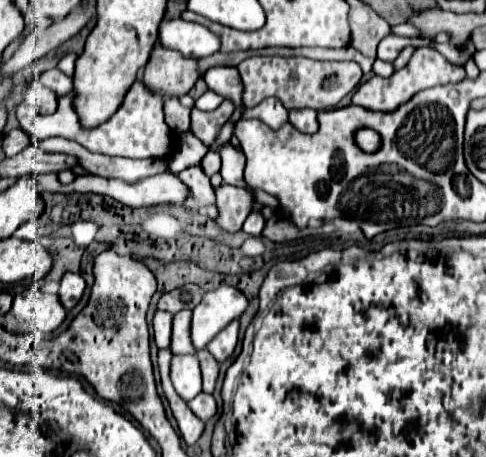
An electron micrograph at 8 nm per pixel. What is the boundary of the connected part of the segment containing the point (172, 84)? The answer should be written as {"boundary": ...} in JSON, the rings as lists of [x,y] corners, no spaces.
{"boundary":[[[160,44],[154,46],[142,76],[144,86],[150,86],[148,90],[156,90],[156,94],[164,94],[164,98],[180,98],[188,94],[196,80],[196,60],[184,58],[176,50],[168,50]]]}

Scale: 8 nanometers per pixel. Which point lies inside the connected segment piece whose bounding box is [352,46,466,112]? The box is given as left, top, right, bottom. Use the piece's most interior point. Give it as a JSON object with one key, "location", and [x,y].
{"location":[427,68]}

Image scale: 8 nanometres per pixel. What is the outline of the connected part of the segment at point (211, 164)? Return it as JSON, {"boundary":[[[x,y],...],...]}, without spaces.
{"boundary":[[[206,152],[206,156],[202,158],[202,164],[200,164],[208,176],[212,176],[214,172],[220,170],[220,156],[216,152]]]}

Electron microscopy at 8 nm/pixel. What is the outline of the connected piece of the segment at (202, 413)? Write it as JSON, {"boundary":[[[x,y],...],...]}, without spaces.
{"boundary":[[[200,392],[196,398],[188,400],[188,406],[192,408],[192,412],[202,420],[210,420],[214,414],[216,414],[216,402],[214,402],[214,396],[212,394],[204,394]]]}

